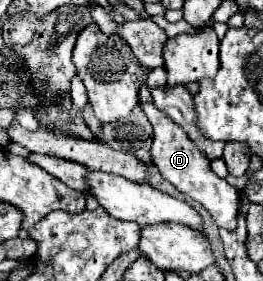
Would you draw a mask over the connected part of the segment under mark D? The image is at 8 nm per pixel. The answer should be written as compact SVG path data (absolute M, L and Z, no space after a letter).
M145 103L145 105L141 105L141 109L143 109L143 113L147 115L147 119L153 125L151 157L153 157L153 165L159 169L159 173L163 175L163 179L167 179L169 183L173 183L187 197L199 201L213 215L213 219L215 219L215 223L219 227L235 229L235 217L237 217L237 211L239 211L239 195L237 195L237 189L231 187L225 179L219 179L211 171L207 155L161 109L157 109L153 103Z

